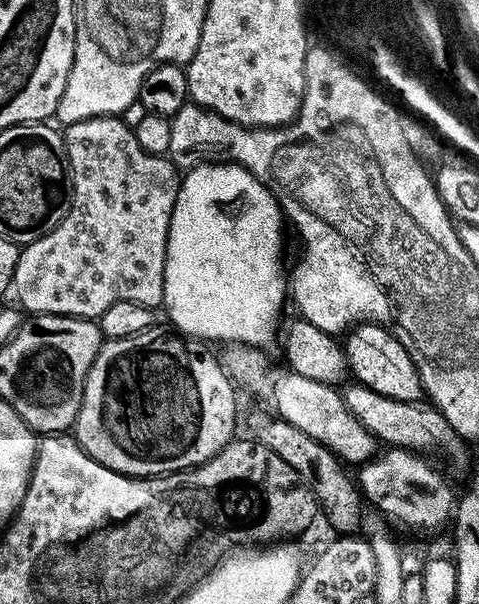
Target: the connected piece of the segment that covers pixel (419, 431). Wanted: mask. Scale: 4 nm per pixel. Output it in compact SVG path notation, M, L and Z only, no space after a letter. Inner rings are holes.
M352 385L347 390L344 389L344 404L380 443L385 442L384 445L414 452L426 452L432 446L442 446L451 457L460 456L462 443L436 406L425 400L399 402L383 397L363 385Z

